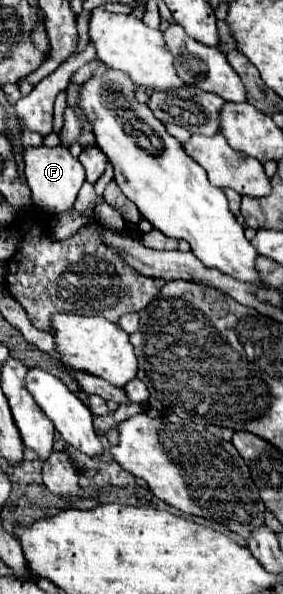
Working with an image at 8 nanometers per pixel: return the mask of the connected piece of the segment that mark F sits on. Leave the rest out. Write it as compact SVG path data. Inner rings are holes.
M58 145L58 147L30 147L24 151L24 173L26 173L26 183L32 189L32 201L42 205L50 213L62 213L74 207L76 195L84 183L84 167L82 163L72 157L72 153Z

